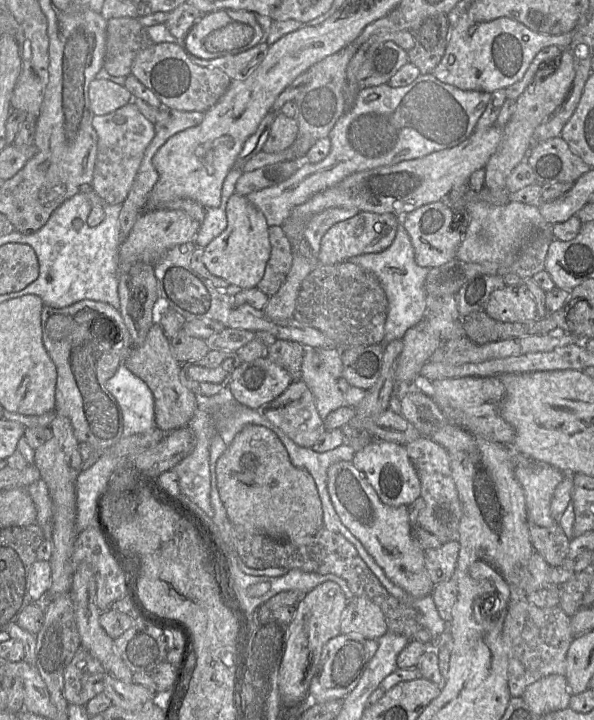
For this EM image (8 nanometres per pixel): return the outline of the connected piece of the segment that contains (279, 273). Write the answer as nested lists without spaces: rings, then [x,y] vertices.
[[[269,226],[268,234],[271,253],[263,278],[259,281],[257,287],[268,297],[271,297],[278,292],[291,269],[294,249],[282,227]]]

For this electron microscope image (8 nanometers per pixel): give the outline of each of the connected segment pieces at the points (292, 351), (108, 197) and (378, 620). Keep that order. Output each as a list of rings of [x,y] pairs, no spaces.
[[[274,339],[268,345],[267,357],[287,370],[294,381],[302,379],[304,346],[290,340]]]
[[[133,99],[106,115],[94,115],[92,126],[97,134],[97,155],[91,186],[106,204],[122,204],[155,135],[155,126],[141,114]]]
[[[354,596],[348,601],[341,620],[341,633],[354,633],[378,640],[387,632],[385,616],[377,604],[360,596]]]

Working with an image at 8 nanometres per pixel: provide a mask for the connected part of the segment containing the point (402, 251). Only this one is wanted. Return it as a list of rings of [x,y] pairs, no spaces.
[[[402,219],[392,244],[382,252],[361,254],[351,257],[349,262],[373,273],[380,281],[388,300],[388,313],[385,324],[384,346],[395,339],[403,339],[406,331],[418,324],[427,309],[425,281],[430,268],[419,266],[415,252]]]

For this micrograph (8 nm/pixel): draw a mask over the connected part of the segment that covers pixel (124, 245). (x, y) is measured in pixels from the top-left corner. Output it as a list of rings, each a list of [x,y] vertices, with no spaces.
[[[148,209],[142,211],[129,235],[120,244],[119,276],[120,273],[128,273],[130,267],[138,261],[154,265],[173,246],[185,242],[194,242],[201,224],[181,210]]]

